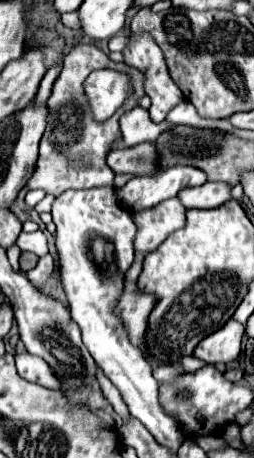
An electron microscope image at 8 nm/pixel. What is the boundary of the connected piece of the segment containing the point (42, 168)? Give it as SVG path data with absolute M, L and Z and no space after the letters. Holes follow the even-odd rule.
M77 44L67 56L65 56L65 64L63 70L53 86L53 94L47 100L49 106L49 118L47 118L47 130L41 138L41 146L39 146L39 160L35 164L35 170L31 174L31 178L27 180L27 188L41 188L53 196L59 196L61 192L69 190L69 188L93 188L93 186L111 186L113 184L113 172L109 170L109 166L105 166L105 154L111 150L113 142L117 142L121 138L121 130L119 130L119 118L139 106L139 100L145 96L145 74L137 68L125 66L123 62L113 62L107 58L107 54L103 50L99 50L93 44ZM95 68L119 68L119 70L127 70L127 74L131 74L135 78L135 94L133 98L129 98L129 102L125 102L125 106L121 110L117 110L117 114L113 118L109 118L109 122L93 122L91 114L89 114L89 104L83 92L83 80L89 76L89 72L93 72ZM77 154L89 154L93 166L85 168L85 166L69 166L69 158L75 158Z

